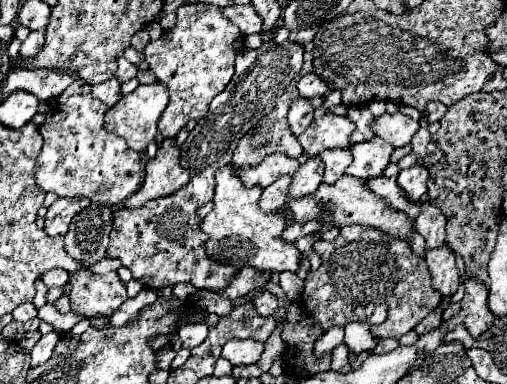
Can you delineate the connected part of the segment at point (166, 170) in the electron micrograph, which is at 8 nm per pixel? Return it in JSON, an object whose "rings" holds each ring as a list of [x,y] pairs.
{"rings":[[[167,138],[153,160],[147,160],[147,174],[143,186],[125,200],[127,208],[143,206],[145,202],[161,196],[169,196],[189,182],[189,170],[179,164],[179,146],[173,138]]]}

